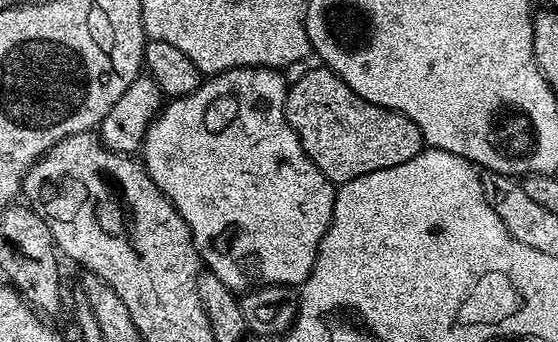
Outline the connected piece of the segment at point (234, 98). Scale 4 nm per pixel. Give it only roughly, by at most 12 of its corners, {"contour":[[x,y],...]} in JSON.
{"contour":[[274,68],[169,99],[142,163],[237,294],[312,273],[336,188]]}

